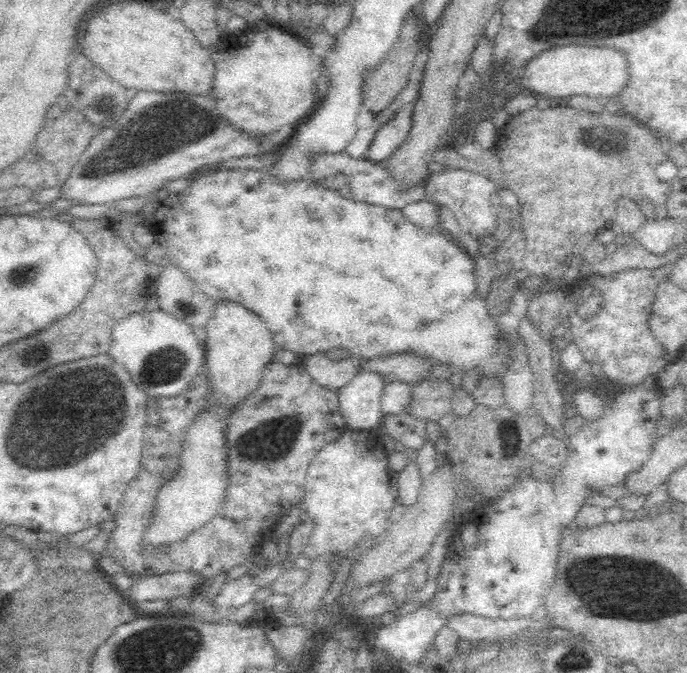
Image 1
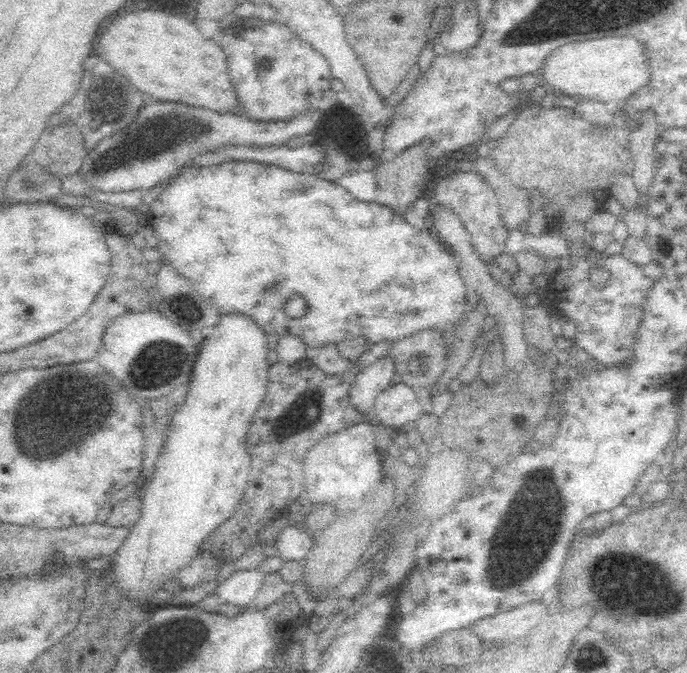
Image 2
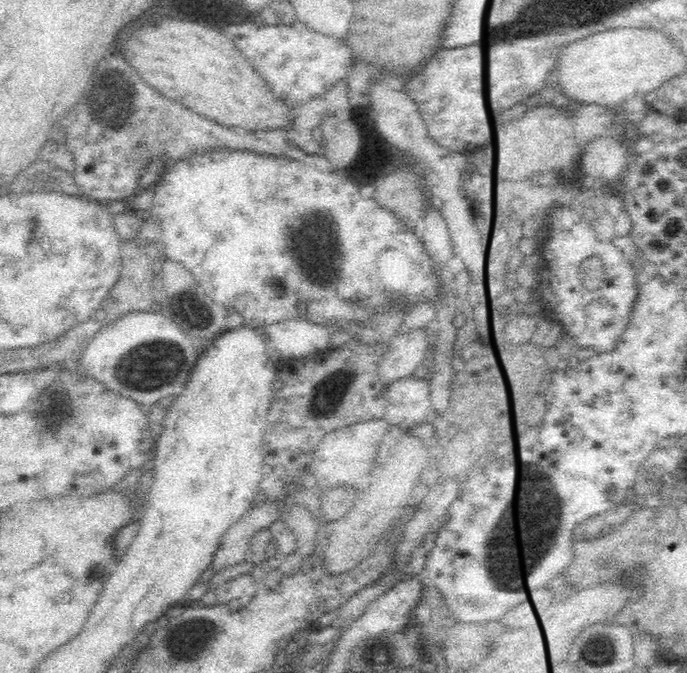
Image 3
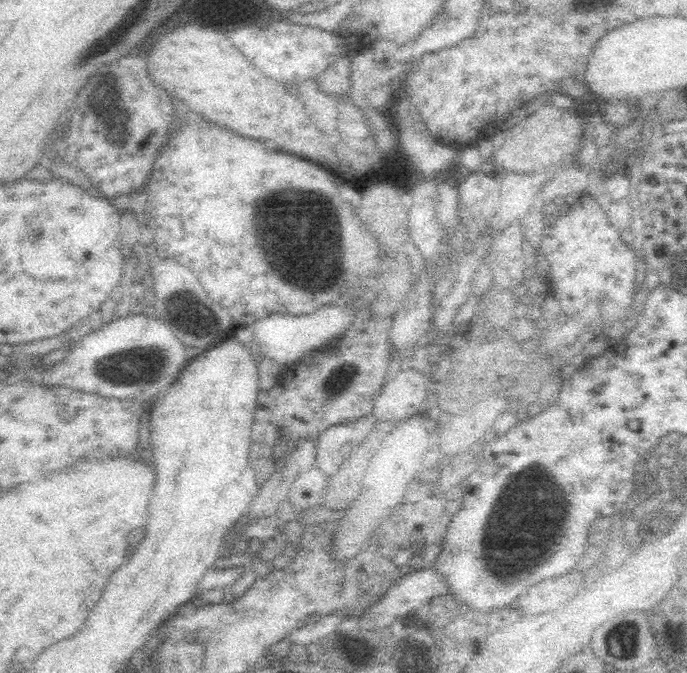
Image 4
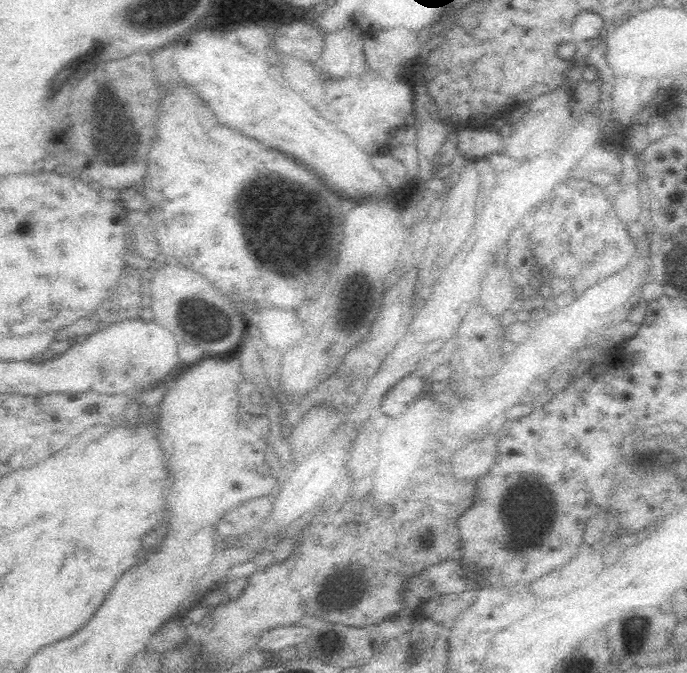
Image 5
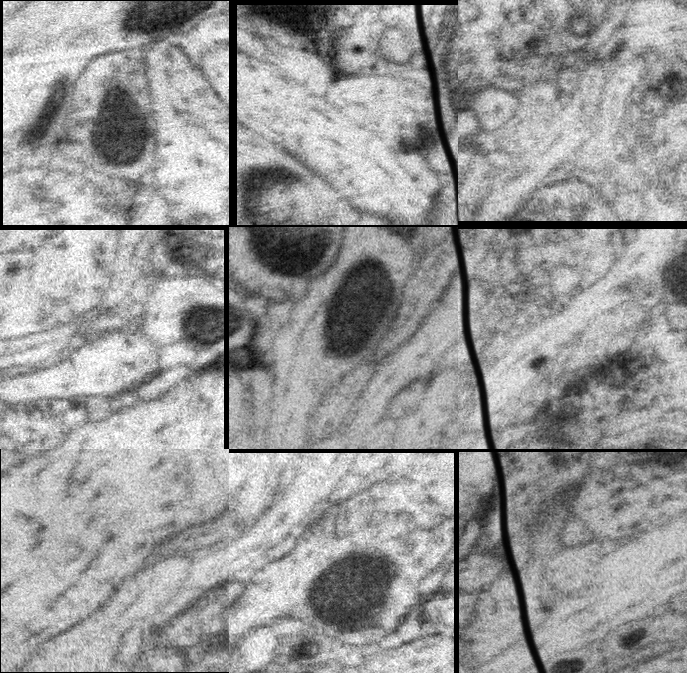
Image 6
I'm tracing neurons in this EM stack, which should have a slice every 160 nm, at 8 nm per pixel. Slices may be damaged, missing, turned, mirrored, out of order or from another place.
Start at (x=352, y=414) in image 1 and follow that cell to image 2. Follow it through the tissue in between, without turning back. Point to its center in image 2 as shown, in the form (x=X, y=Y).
(x=376, y=377)

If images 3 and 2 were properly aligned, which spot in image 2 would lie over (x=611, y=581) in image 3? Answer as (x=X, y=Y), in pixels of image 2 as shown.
(x=619, y=581)

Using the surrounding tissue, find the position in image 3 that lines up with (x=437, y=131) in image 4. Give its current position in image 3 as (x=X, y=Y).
(x=447, y=131)

